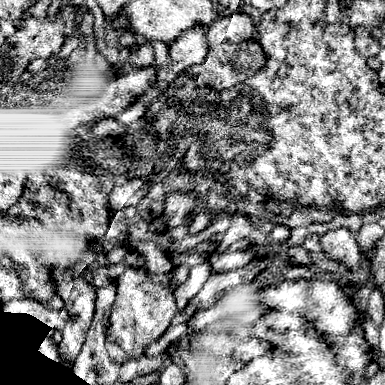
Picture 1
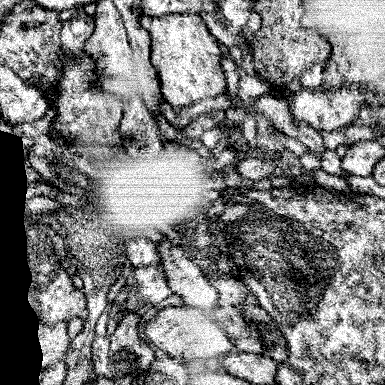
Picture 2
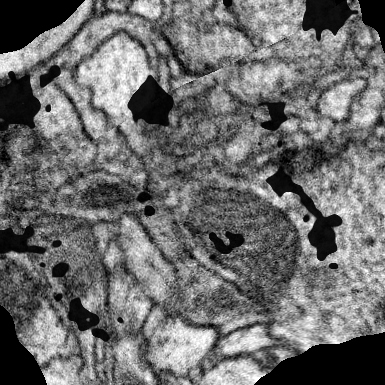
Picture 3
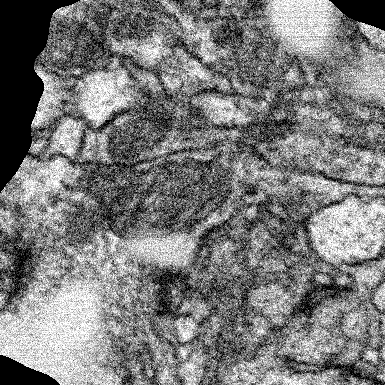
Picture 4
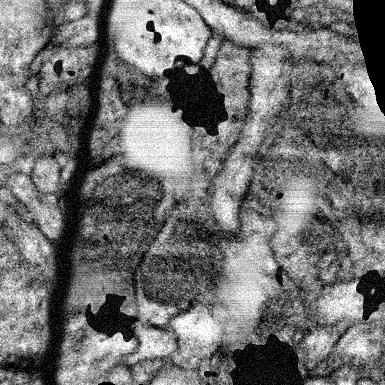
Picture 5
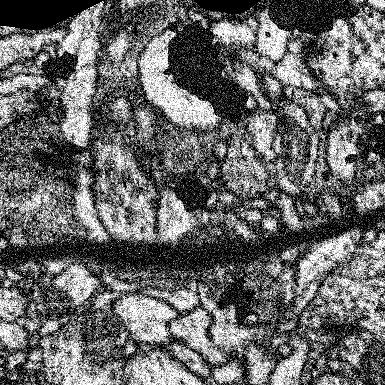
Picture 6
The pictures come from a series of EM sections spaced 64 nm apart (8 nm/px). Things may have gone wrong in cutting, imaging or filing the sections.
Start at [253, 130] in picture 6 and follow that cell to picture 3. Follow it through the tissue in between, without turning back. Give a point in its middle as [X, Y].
[272, 79]

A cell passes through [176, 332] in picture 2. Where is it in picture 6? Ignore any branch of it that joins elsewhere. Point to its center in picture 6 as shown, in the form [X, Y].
[145, 316]

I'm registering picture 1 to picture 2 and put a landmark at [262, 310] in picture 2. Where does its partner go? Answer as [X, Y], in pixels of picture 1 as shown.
[227, 79]

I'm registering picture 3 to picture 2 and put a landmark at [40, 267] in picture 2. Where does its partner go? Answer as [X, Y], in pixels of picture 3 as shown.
[18, 300]

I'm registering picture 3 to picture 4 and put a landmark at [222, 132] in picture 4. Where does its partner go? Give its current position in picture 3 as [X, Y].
[152, 231]

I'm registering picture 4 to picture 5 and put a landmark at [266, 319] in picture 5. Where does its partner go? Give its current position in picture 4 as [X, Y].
[131, 32]

